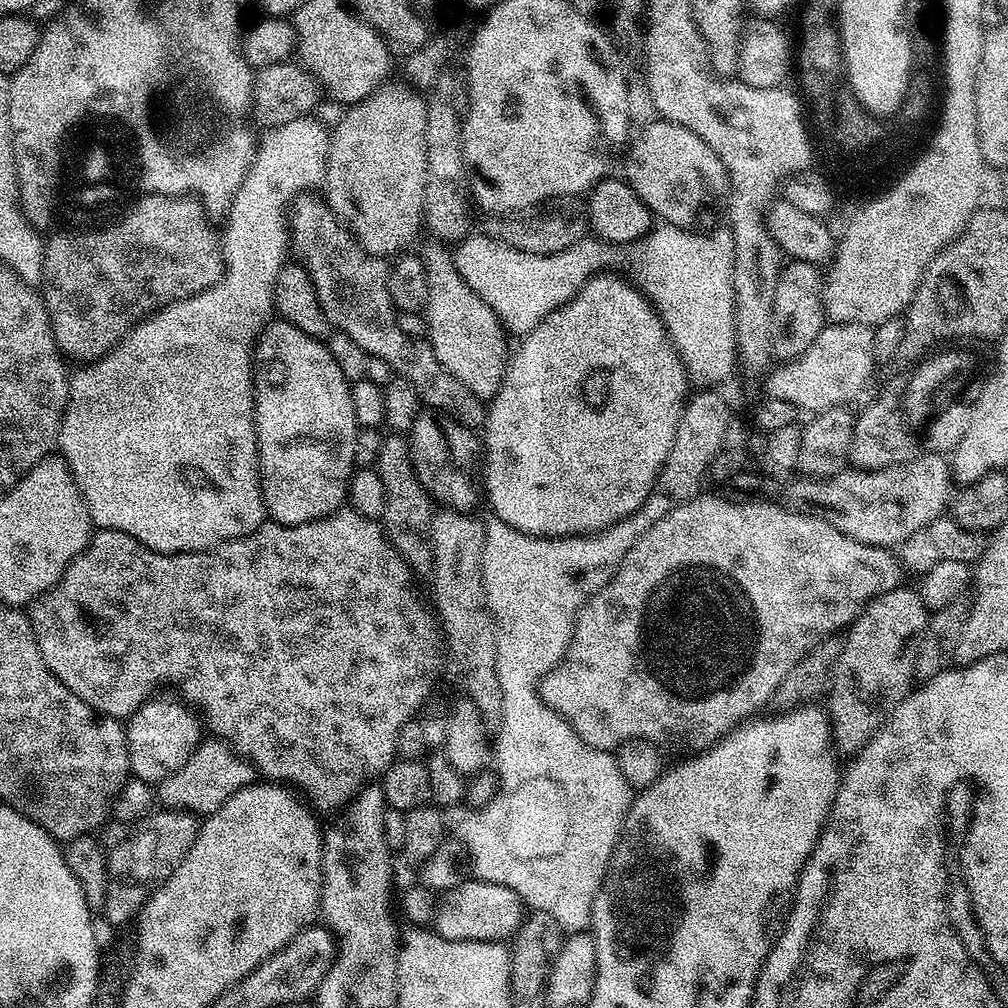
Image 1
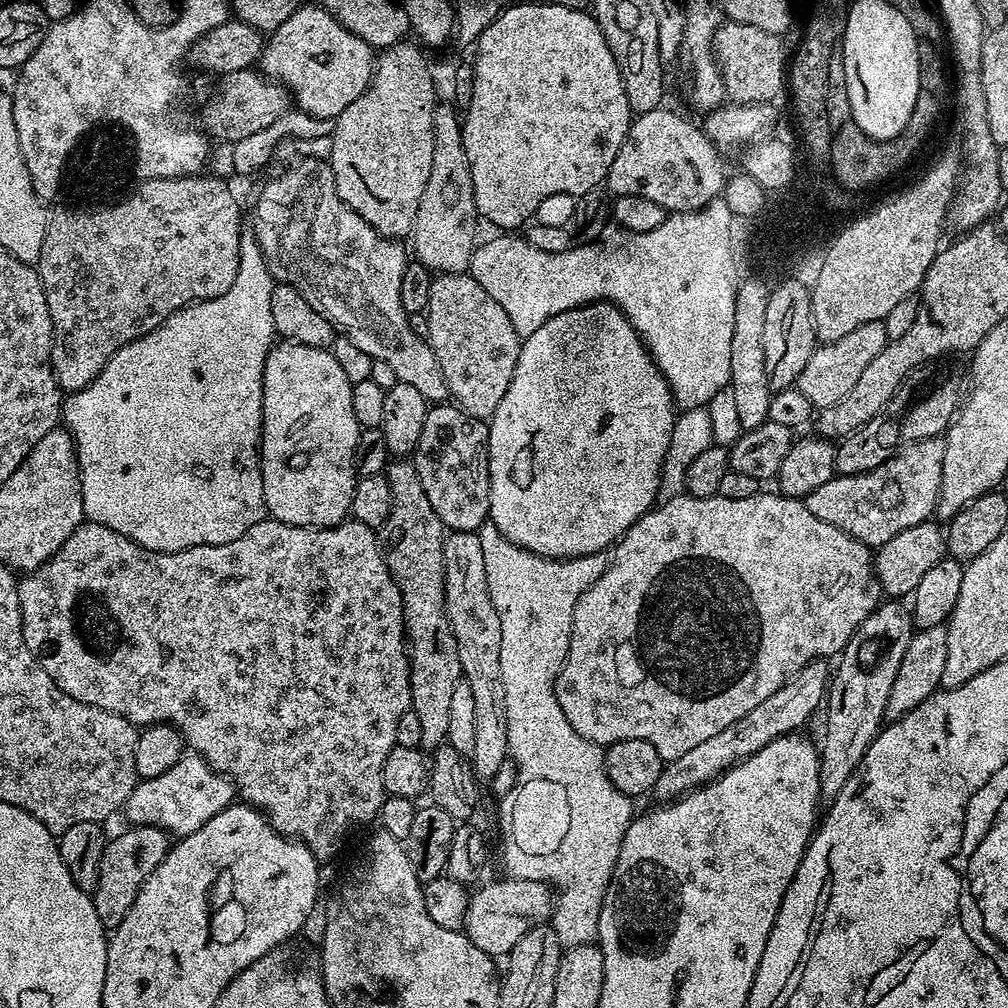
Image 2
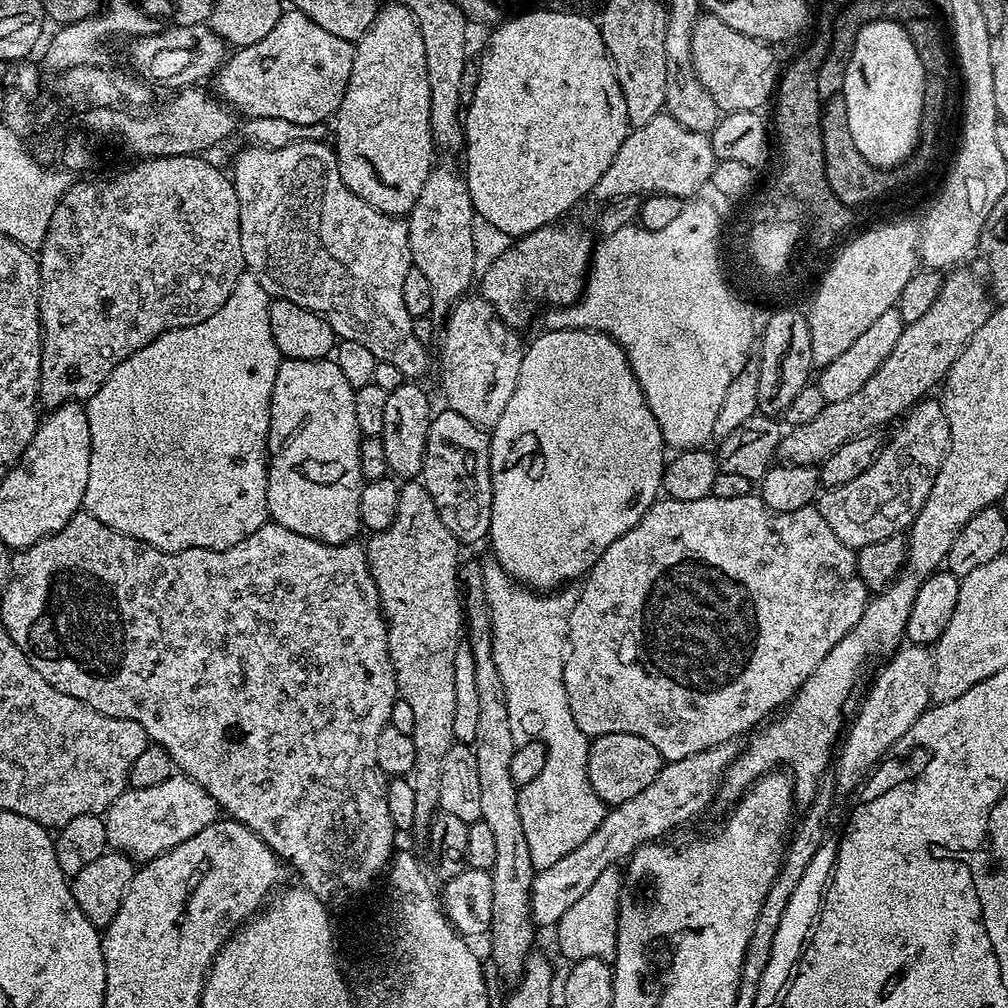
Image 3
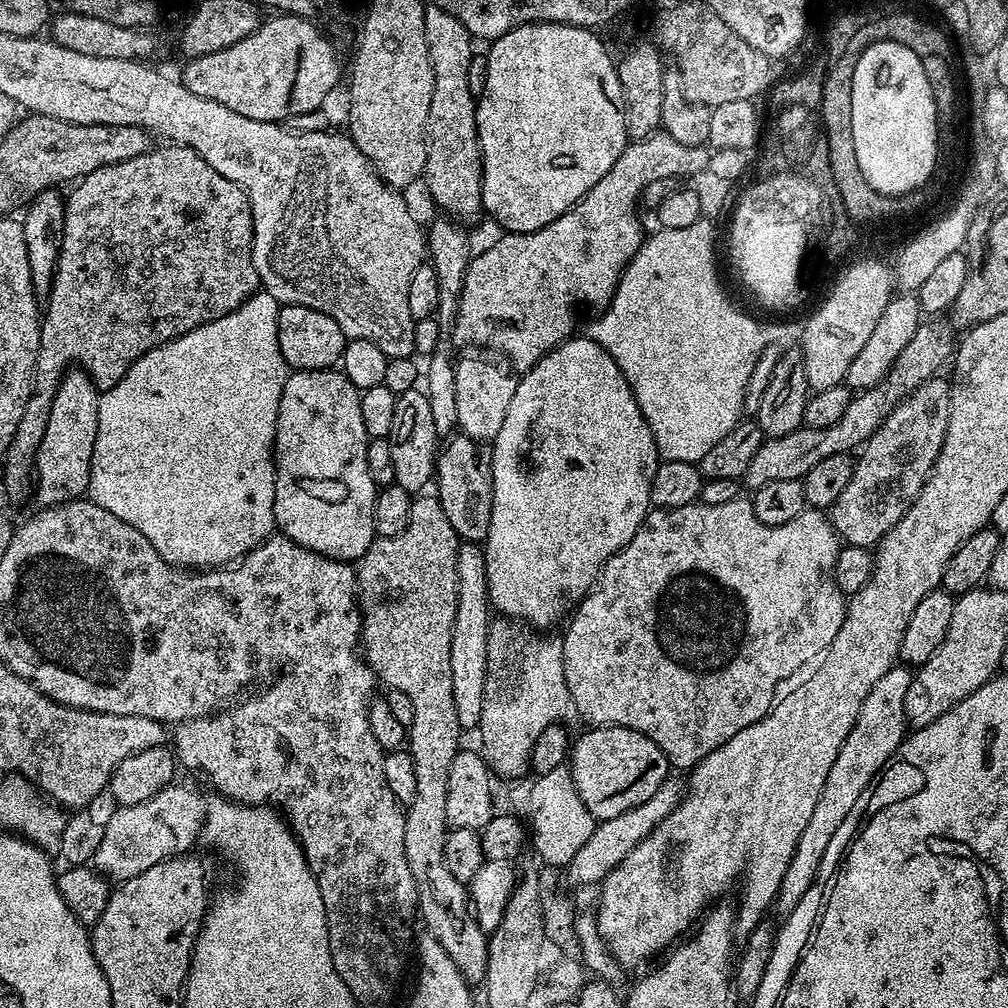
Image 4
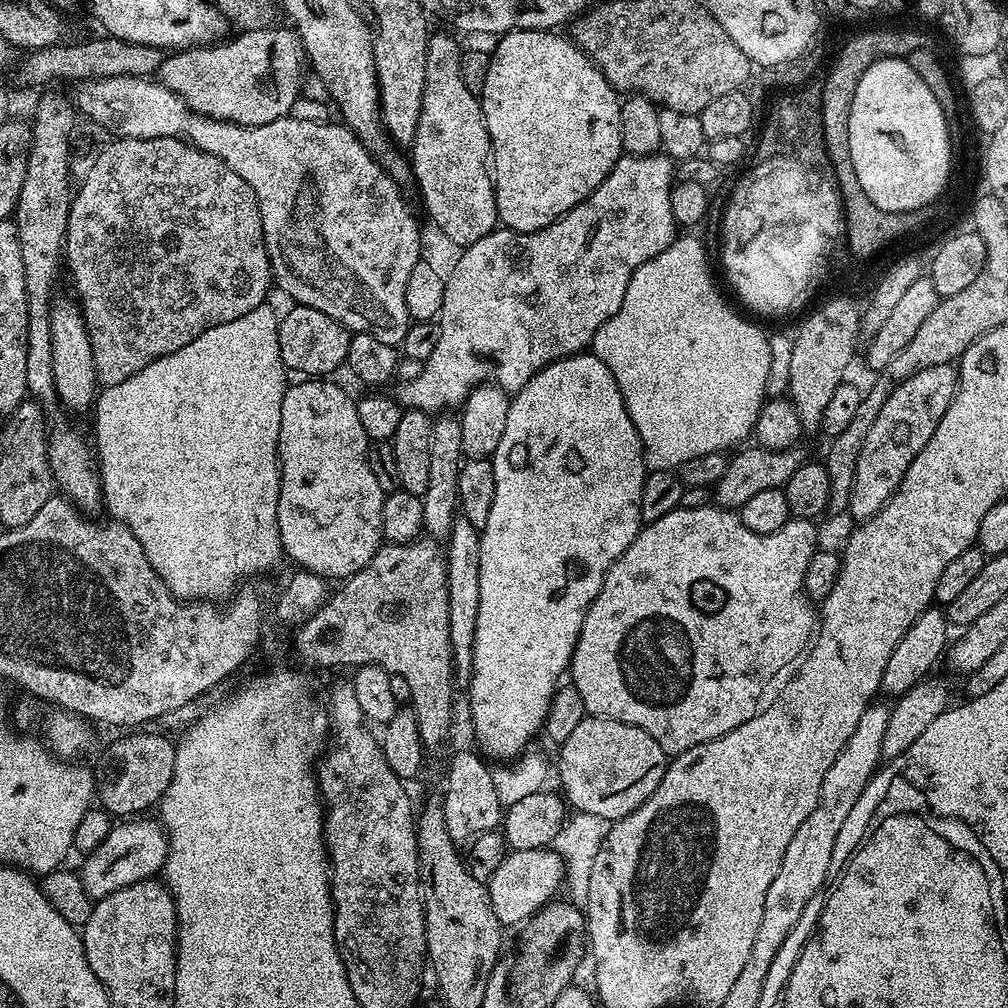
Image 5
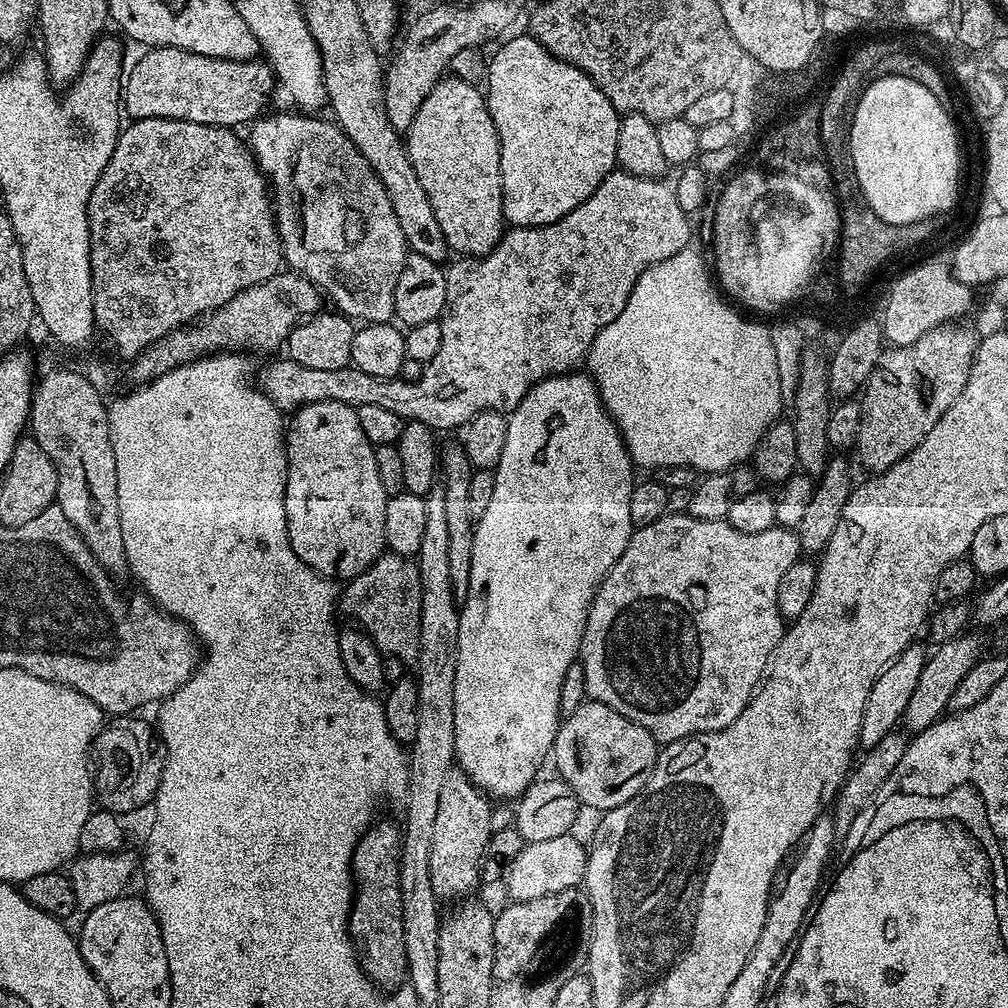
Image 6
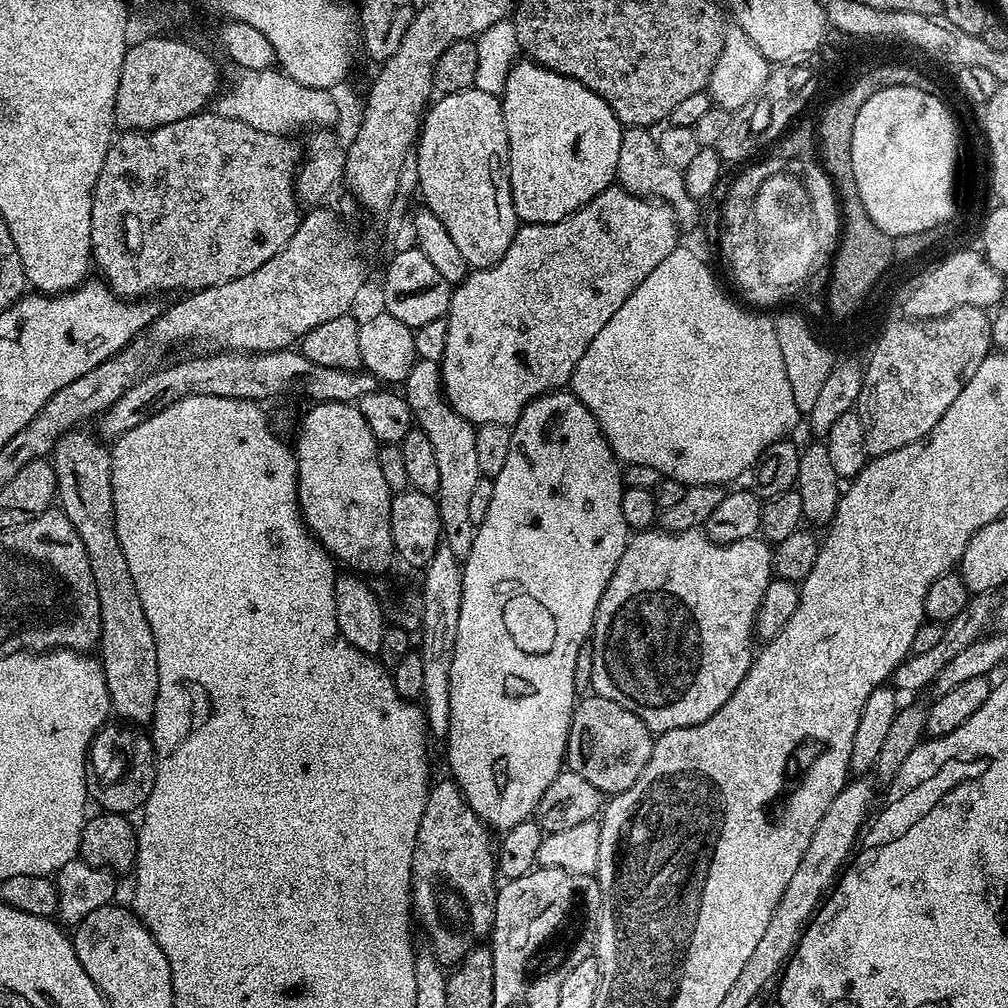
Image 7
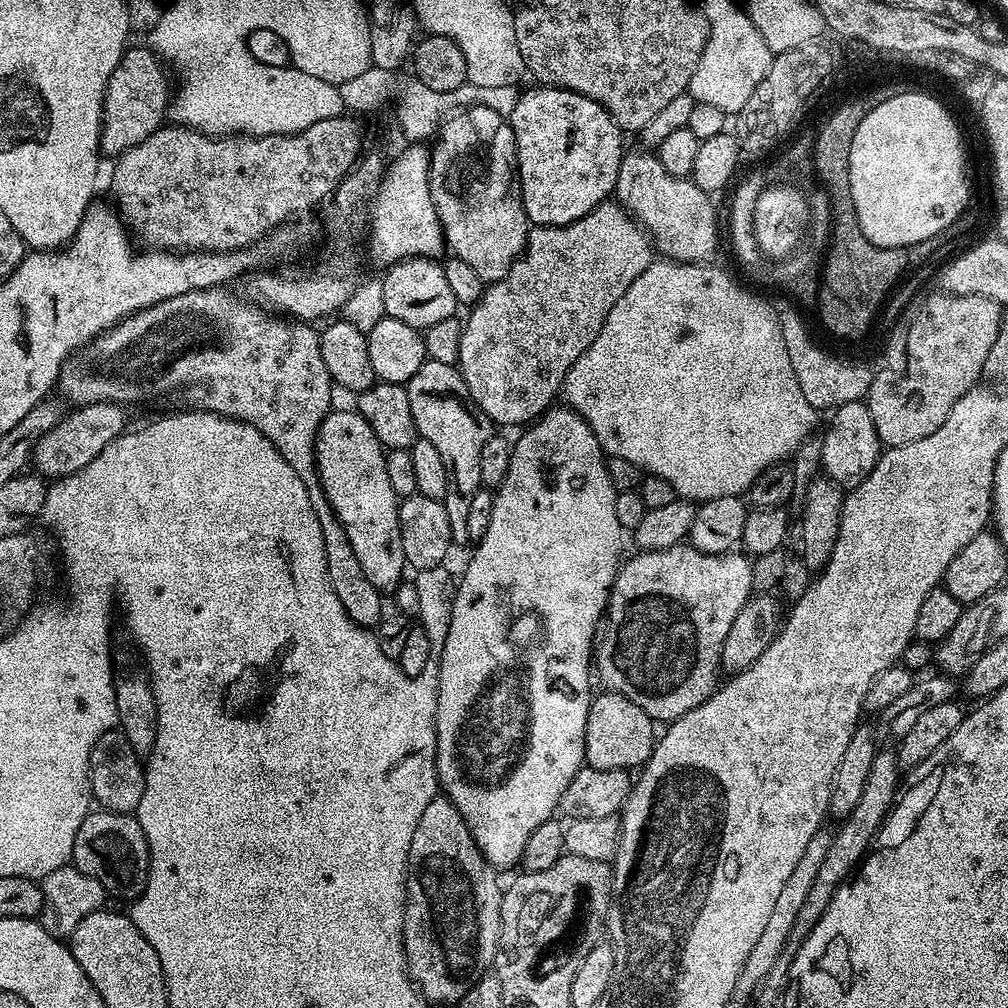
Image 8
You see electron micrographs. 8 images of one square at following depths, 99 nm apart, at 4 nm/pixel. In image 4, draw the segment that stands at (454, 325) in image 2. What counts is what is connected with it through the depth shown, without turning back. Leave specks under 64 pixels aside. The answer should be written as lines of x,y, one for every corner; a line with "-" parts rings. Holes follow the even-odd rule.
464,356
461,360
459,357
455,361
455,366
454,403
458,405
459,431
472,440
495,440
498,430
502,430
506,410
514,398
517,377
507,367
504,369
492,360
479,360
476,356

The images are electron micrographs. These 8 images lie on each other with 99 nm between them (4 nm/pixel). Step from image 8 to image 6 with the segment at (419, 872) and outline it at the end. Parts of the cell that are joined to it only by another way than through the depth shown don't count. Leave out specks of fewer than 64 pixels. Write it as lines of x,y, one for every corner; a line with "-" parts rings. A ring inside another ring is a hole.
453,766
450,774
446,774
434,822
434,838
430,838
430,882
437,897
445,901
471,897
472,891
481,887
484,851
493,834
490,820
494,808
488,803
489,797
461,768

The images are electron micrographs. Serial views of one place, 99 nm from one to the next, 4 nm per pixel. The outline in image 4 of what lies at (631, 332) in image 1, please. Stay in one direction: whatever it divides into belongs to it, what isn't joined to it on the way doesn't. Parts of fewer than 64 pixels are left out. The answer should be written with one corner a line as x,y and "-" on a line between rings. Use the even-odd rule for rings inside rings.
580,334
546,353
517,379
502,430
490,447
494,494
490,530
482,544
488,602
499,615
548,628
575,609
592,589
605,562
623,550
642,526
652,502
650,482
658,463
656,439
622,370
618,370
618,362
598,342

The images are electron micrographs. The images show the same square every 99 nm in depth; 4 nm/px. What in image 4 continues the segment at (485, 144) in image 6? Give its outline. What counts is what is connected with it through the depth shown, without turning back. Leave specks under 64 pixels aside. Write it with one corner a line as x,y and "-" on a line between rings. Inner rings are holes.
425,7
424,29
426,30
426,50
434,70
434,94
430,98
430,118
428,119
428,153
426,166
422,173
422,184
428,187
428,196
441,208
445,217
457,222
472,220
482,212
482,170
484,169
480,154
480,143
476,137
476,102
477,97
470,94
470,81
466,74
474,55
474,37
446,10

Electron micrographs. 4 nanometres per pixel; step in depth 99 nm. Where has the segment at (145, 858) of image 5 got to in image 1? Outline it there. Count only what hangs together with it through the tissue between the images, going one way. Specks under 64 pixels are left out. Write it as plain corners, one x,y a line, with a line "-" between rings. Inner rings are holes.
220,738
201,739
200,745
190,754
186,766
158,786
158,800
168,810
187,810
197,817
216,812
238,790
257,779
258,773
249,760
240,756
231,744
-
160,792
160,794
159,794

